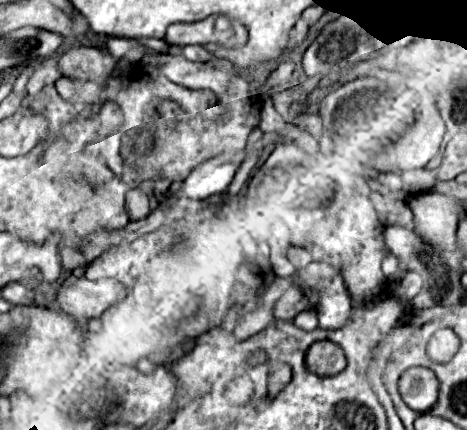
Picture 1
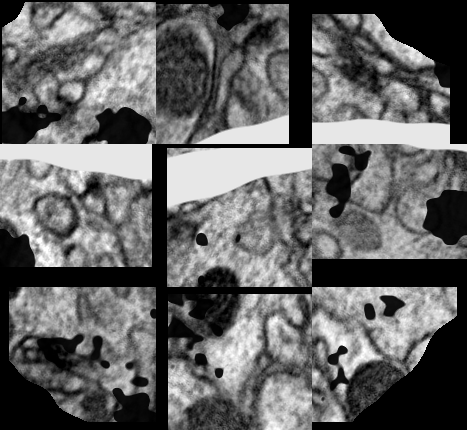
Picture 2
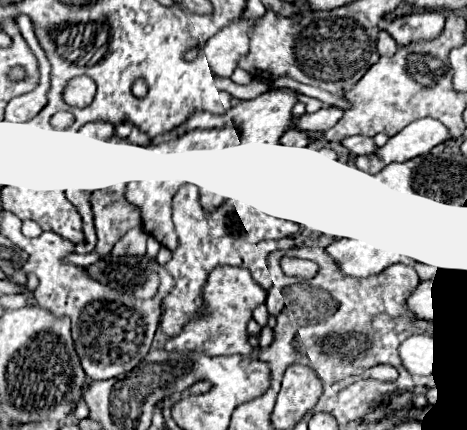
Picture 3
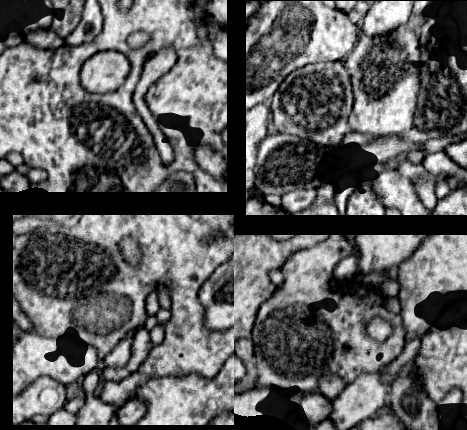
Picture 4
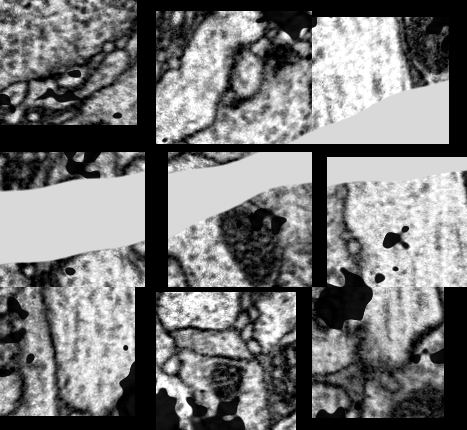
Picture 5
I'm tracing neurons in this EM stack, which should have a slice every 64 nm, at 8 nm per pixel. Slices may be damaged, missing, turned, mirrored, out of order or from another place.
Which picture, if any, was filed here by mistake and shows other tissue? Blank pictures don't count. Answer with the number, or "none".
5

